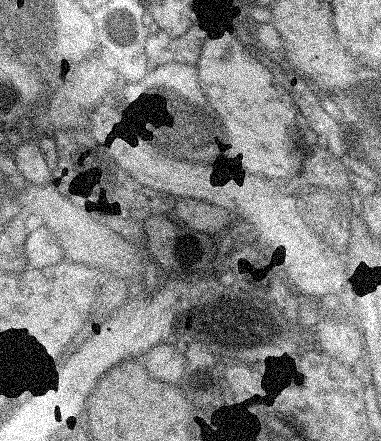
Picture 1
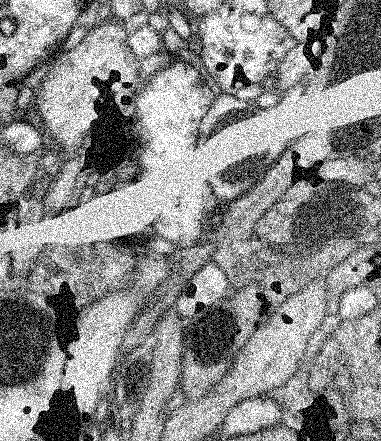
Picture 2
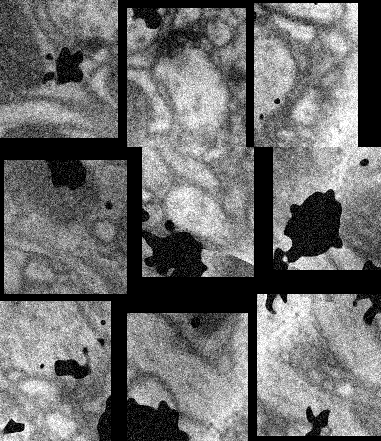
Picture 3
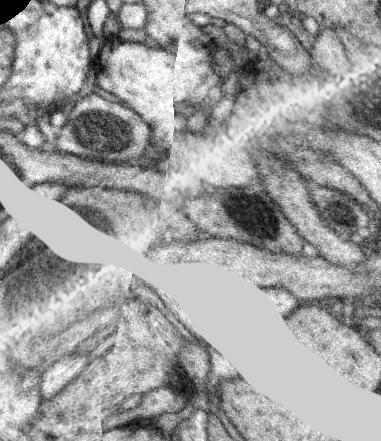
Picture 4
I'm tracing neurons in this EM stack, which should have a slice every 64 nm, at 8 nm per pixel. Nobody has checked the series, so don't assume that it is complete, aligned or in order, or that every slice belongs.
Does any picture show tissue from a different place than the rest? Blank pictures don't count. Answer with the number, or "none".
none

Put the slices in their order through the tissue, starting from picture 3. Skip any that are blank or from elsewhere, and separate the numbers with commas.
3, 4, 2, 1

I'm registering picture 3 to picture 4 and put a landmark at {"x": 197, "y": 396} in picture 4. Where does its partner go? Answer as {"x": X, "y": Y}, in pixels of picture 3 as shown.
{"x": 84, "y": 400}

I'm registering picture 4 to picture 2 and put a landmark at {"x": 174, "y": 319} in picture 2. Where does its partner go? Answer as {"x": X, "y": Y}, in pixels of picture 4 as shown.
{"x": 265, "y": 177}

